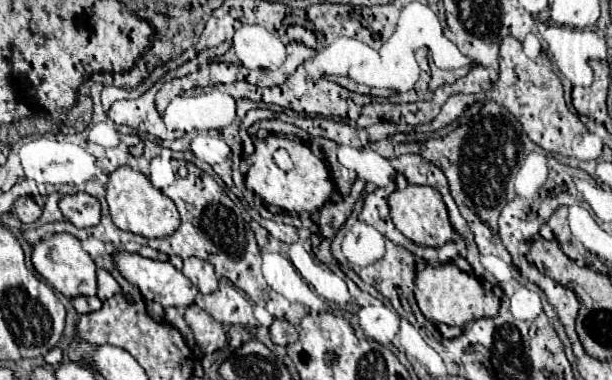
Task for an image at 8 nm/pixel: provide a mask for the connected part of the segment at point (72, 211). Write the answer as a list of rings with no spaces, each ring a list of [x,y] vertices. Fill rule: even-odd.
[[[89,193],[63,195],[59,201],[59,209],[75,227],[93,227],[101,221],[101,203]]]

